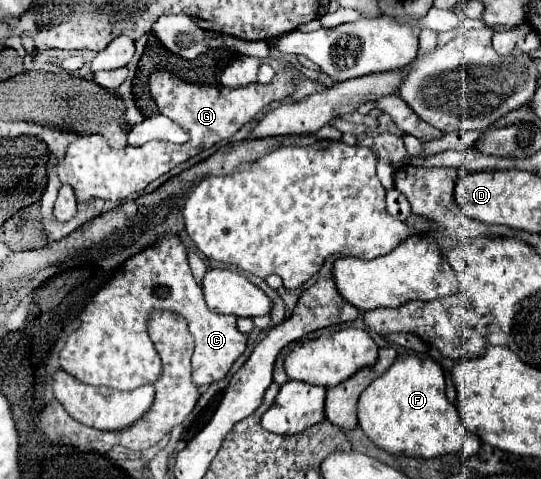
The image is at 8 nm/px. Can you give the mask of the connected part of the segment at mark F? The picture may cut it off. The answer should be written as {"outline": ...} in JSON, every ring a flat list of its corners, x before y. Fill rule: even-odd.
{"outline":[[399,354,395,362,389,366,389,370,365,388,365,392,359,398,357,418,359,428,367,434,367,438,389,454,435,458,449,452,461,452,465,456,473,456,481,446,481,442,463,426,457,406,451,404,445,396,445,376,441,366,431,358,421,358,415,354]]}

